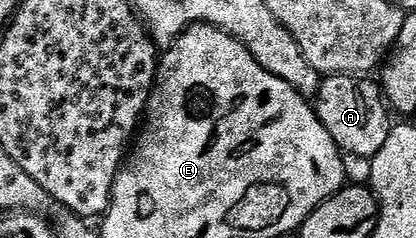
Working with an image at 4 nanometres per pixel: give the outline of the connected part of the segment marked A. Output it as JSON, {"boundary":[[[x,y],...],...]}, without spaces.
{"boundary":[[[327,76],[319,83],[318,95],[313,101],[314,112],[320,118],[324,130],[332,134],[343,153],[351,156],[372,157],[388,139],[392,127],[391,109],[381,87],[370,78],[361,76]]]}

